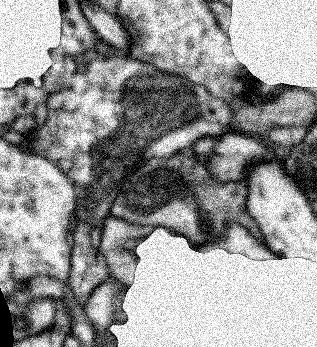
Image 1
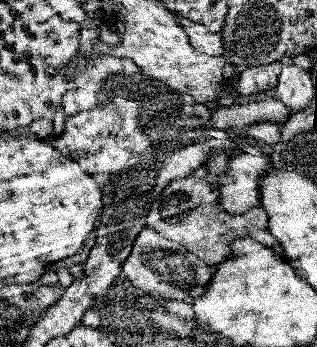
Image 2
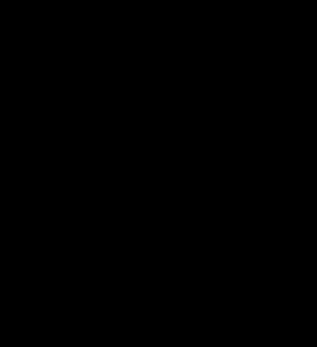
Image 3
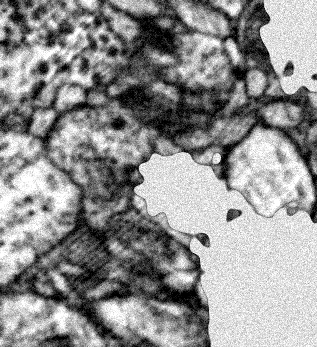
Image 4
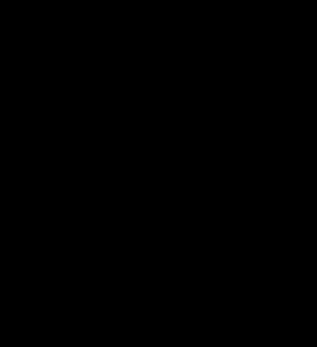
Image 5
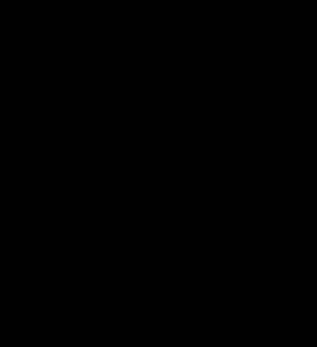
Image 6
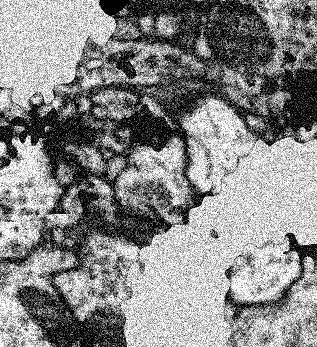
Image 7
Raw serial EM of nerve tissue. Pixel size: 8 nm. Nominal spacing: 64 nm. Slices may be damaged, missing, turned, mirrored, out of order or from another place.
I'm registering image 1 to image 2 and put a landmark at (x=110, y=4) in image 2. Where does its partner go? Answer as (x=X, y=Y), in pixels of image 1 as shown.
(x=130, y=13)

